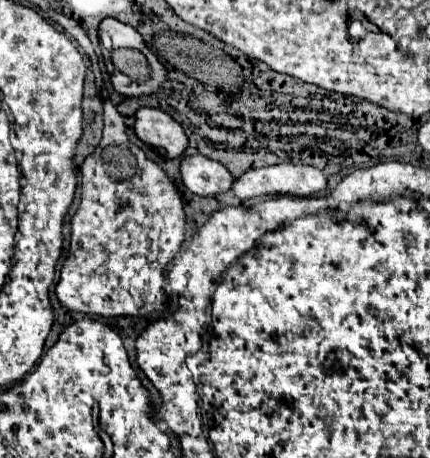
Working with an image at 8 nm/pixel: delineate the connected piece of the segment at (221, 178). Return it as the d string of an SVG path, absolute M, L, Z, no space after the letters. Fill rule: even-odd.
M200 153L182 157L180 175L184 187L196 195L226 193L230 191L234 181L230 171L222 163L212 161Z

